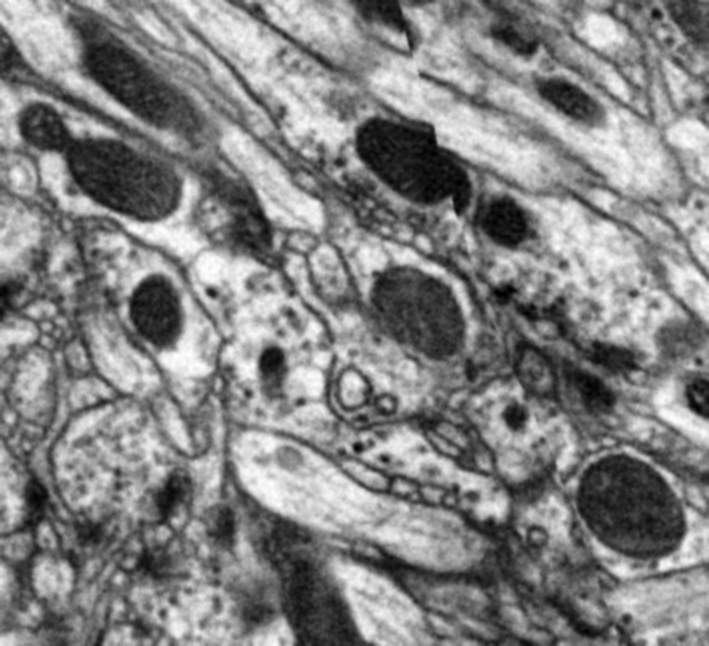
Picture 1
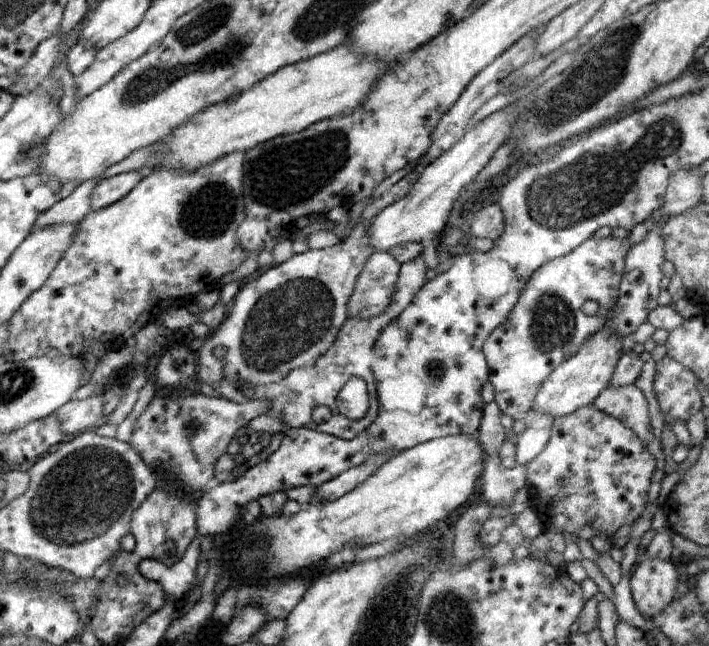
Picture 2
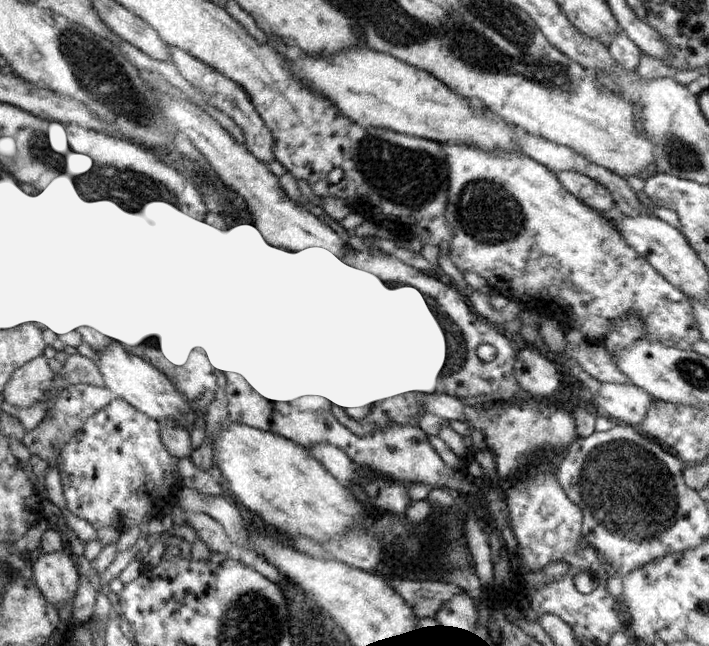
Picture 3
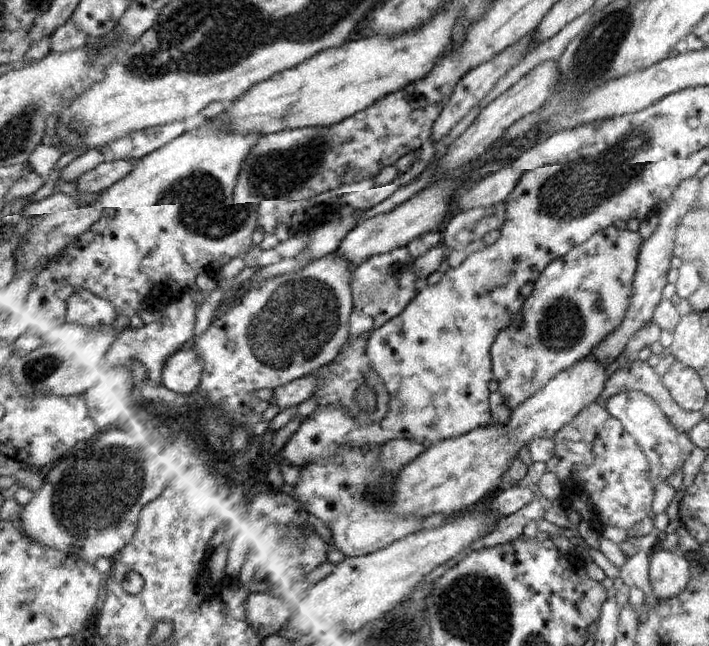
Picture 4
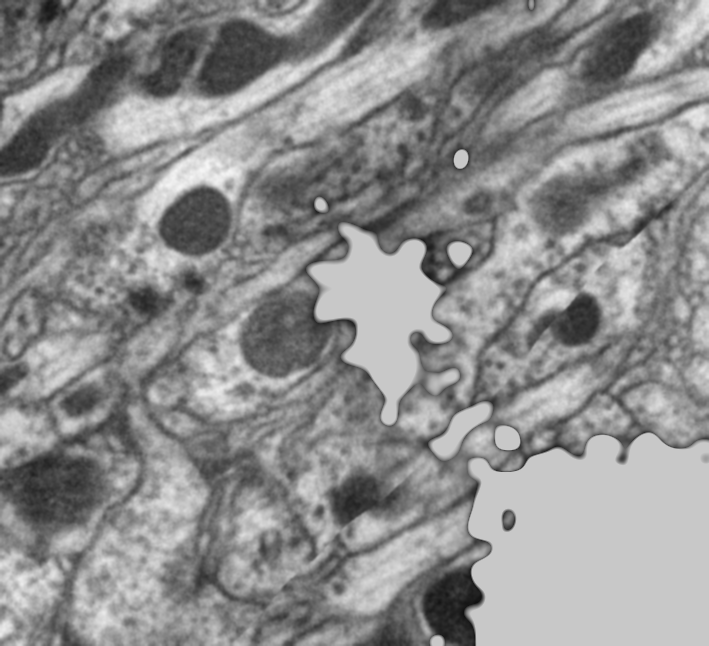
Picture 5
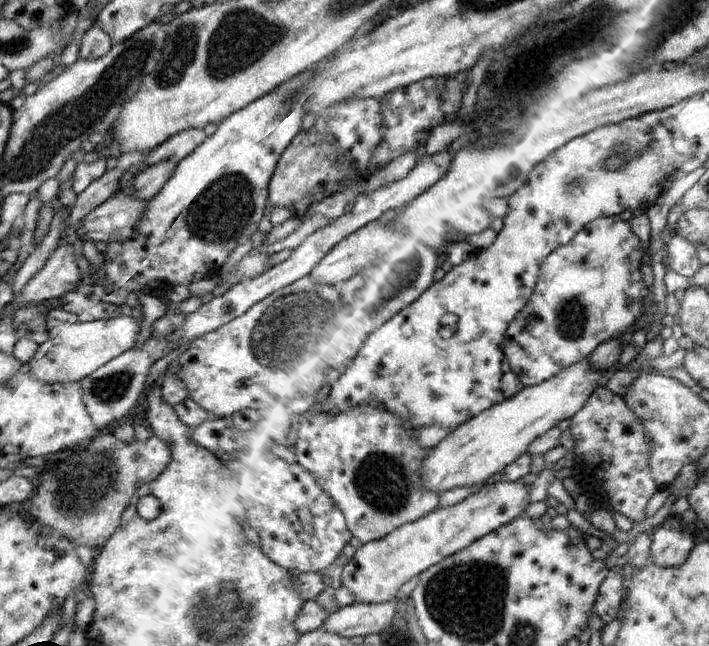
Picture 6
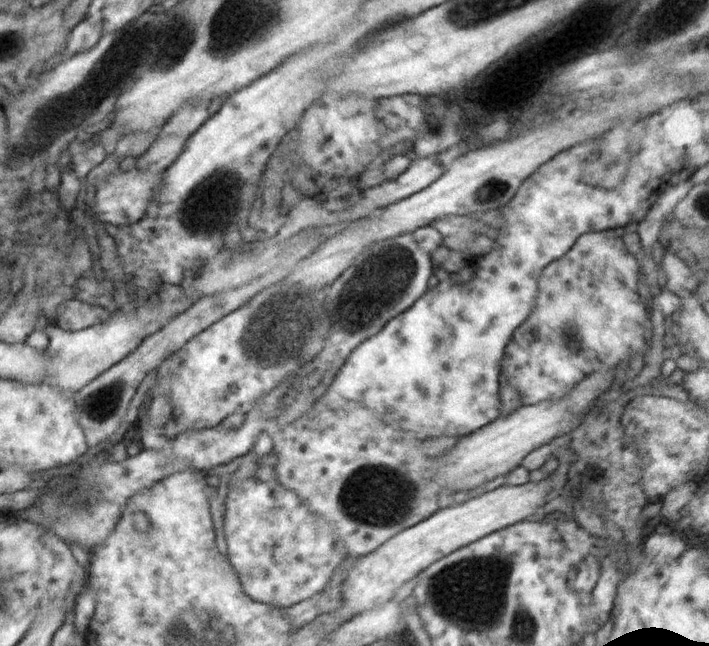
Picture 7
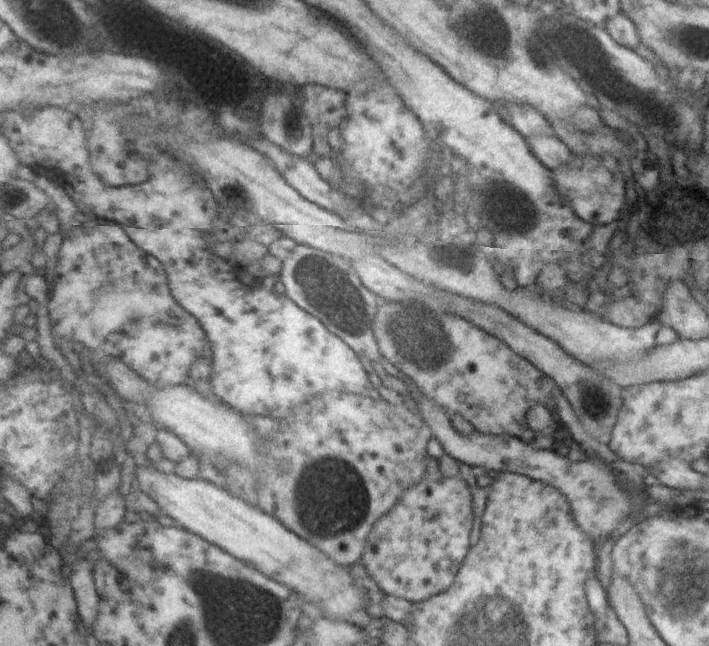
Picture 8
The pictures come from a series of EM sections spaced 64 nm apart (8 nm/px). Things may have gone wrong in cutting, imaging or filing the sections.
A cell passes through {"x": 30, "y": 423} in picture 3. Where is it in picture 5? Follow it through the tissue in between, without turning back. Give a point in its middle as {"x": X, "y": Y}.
{"x": 663, "y": 371}

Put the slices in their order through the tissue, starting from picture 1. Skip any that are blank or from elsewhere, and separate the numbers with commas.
1, 2, 3, 4, 5, 6, 7, 8

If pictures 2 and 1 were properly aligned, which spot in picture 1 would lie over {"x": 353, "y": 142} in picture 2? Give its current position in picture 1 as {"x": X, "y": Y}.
{"x": 352, "y": 132}

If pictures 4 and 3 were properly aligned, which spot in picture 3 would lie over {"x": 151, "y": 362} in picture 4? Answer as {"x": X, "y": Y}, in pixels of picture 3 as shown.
{"x": 567, "y": 371}

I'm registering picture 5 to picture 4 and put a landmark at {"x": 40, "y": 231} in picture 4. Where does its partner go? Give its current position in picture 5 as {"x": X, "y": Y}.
{"x": 27, "y": 247}

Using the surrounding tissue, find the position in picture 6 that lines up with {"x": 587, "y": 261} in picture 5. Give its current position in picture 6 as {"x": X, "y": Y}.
{"x": 593, "y": 238}

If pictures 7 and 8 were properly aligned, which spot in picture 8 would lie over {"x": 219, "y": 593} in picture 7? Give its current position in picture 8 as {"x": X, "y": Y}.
{"x": 476, "y": 583}

